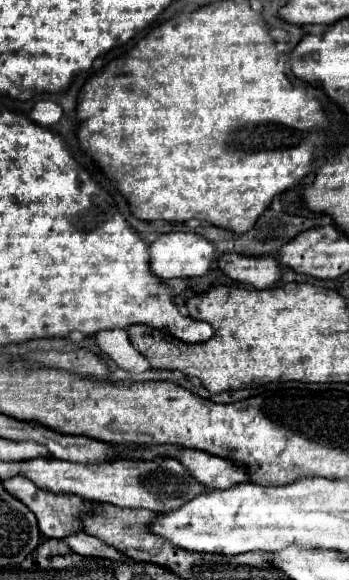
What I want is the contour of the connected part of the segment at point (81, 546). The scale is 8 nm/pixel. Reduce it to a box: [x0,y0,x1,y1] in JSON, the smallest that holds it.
[62,532,126,560]

